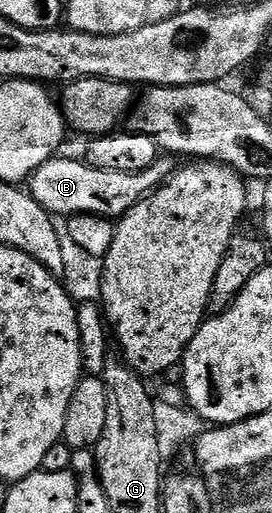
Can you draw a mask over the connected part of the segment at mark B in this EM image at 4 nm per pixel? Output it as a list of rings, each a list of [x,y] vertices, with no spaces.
[[[157,158],[149,168],[141,172],[98,170],[83,159],[60,159],[46,161],[30,178],[30,194],[56,218],[119,218],[138,206],[138,202],[152,195],[157,188],[167,184],[174,172],[171,162],[164,160],[168,158]]]

